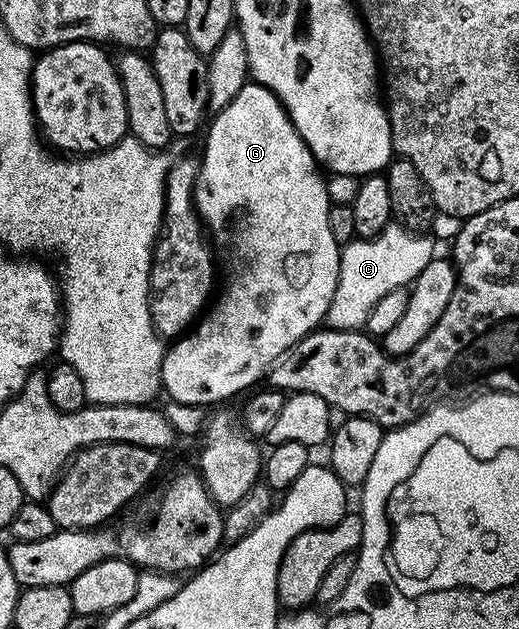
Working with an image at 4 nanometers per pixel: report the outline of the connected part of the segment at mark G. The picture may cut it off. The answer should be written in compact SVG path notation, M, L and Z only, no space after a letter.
M247 81L243 85L243 89L239 89L239 93L235 93L235 101L231 101L231 105L227 105L222 111L216 112L212 119L208 124L208 127L210 126L209 136L205 139L205 156L200 156L199 159L197 186L193 189L193 202L206 232L210 236L217 235L222 249L225 250L225 259L229 262L229 276L225 279L225 288L222 289L221 296L219 296L220 291L216 296L216 299L218 298L217 304L215 304L215 299L212 306L208 308L207 314L192 330L168 344L161 362L161 386L164 394L169 394L168 398L174 403L186 403L196 407L205 407L210 405L209 403L221 403L224 399L239 394L240 391L246 390L245 392L248 392L250 388L257 385L252 385L252 383L257 383L260 379L262 382L266 378L267 372L283 352L291 349L291 345L298 343L304 335L318 330L324 324L321 322L324 319L326 322L327 316L330 314L331 297L335 297L335 285L341 268L341 247L335 241L335 237L331 237L331 225L327 225L331 204L325 188L325 179L322 176L317 176L319 164L299 137L299 133L293 127L293 122L290 121L289 115L285 111L285 106L280 103L277 96L271 94L262 83Z

